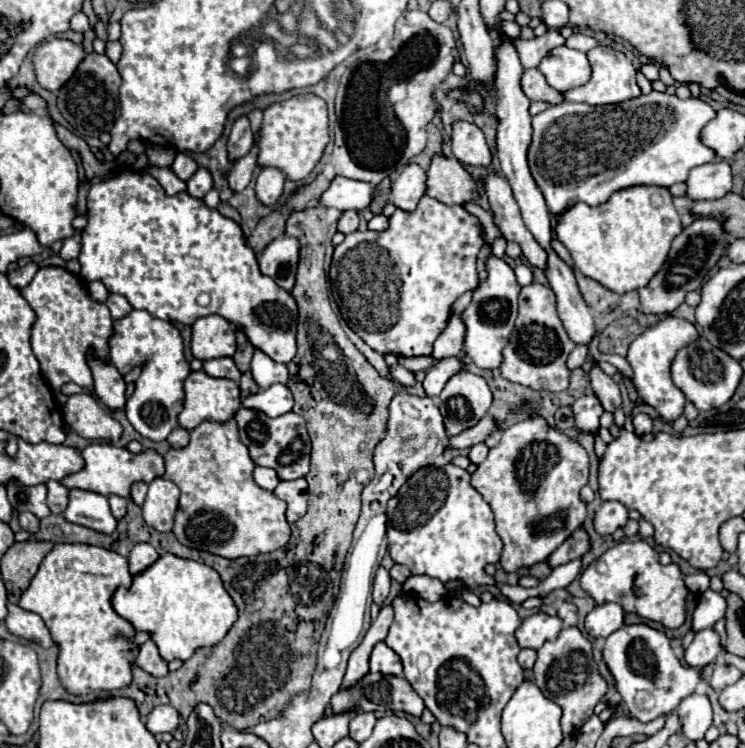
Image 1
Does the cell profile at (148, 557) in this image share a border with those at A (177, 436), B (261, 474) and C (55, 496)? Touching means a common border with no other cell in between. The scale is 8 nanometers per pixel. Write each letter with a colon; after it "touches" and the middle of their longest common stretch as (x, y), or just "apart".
A: apart
B: apart
C: apart

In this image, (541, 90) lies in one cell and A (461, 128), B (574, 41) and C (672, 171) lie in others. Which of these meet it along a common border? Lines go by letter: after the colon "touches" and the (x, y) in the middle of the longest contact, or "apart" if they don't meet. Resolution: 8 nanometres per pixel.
A: apart
B: apart
C: touches (556, 104)

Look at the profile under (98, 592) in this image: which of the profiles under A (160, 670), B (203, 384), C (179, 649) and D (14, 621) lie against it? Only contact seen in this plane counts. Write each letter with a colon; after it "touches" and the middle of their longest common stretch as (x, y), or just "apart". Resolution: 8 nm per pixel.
A: touches (135, 654)
B: apart
C: touches (115, 610)
D: touches (41, 619)

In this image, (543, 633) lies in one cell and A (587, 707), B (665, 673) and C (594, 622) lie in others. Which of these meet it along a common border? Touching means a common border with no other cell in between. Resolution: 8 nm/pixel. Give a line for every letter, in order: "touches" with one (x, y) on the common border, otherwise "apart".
A: touches (552, 639)
B: apart
C: apart

